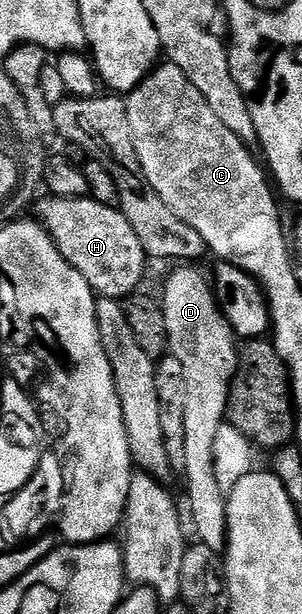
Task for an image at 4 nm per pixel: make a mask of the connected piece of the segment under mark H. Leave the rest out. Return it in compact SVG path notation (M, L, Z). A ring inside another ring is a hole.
M45 195L35 201L35 208L35 219L44 225L62 258L86 278L93 292L123 301L139 289L136 287L144 280L146 257L138 234L134 234L134 226L130 226L119 207L111 208L91 198L79 200Z

